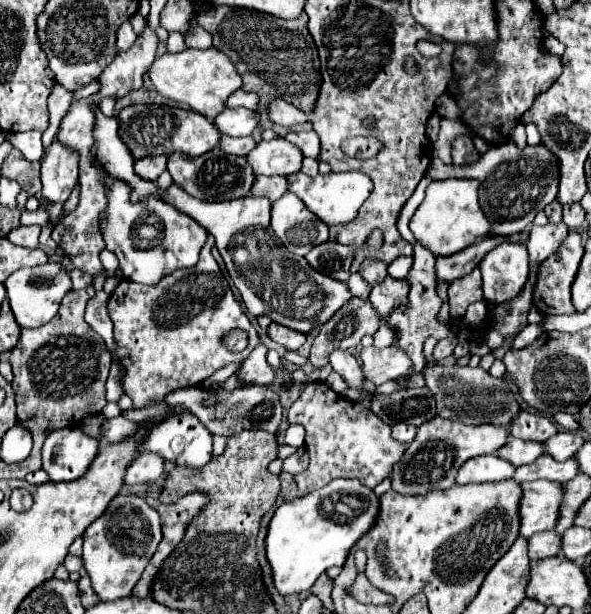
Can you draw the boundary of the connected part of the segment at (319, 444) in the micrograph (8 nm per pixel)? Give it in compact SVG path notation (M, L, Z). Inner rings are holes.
M312 382L304 388L300 398L292 404L288 420L306 428L306 452L310 456L310 466L302 474L294 476L300 494L320 490L334 478L358 478L364 486L374 490L390 476L394 464L408 448L408 444L392 438L390 426L376 414L366 412L360 404L338 396L324 382Z

